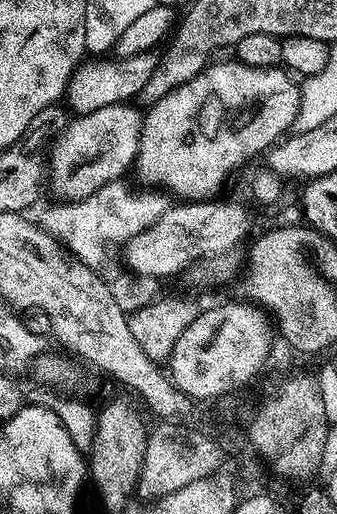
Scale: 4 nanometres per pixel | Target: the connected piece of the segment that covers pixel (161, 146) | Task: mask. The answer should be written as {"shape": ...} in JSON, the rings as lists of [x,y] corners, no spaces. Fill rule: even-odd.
{"shape":[[[229,60],[229,62],[213,61],[211,64],[205,66],[202,72],[198,72],[198,76],[194,76],[194,80],[186,80],[186,84],[182,84],[182,88],[178,88],[174,92],[162,96],[162,100],[158,100],[152,106],[147,107],[140,128],[140,150],[136,153],[134,174],[137,174],[137,176],[144,181],[141,183],[143,183],[145,187],[159,188],[169,195],[177,194],[177,196],[180,197],[177,199],[180,200],[208,200],[213,196],[219,195],[216,193],[223,188],[224,181],[226,181],[235,170],[242,169],[251,158],[258,157],[260,153],[261,157],[265,151],[281,141],[293,127],[296,120],[296,113],[298,113],[299,110],[301,87],[297,85],[297,83],[292,83],[292,81],[294,81],[293,75],[284,68],[267,70],[266,68],[250,68],[246,64],[235,60]]]}

